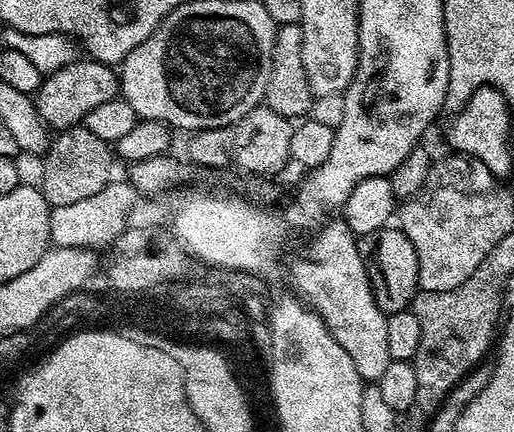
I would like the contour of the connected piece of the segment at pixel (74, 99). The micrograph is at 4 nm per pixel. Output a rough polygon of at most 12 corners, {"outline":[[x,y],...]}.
{"outline":[[79,57],[45,76],[33,100],[47,128],[79,126],[119,98],[111,64]]}

